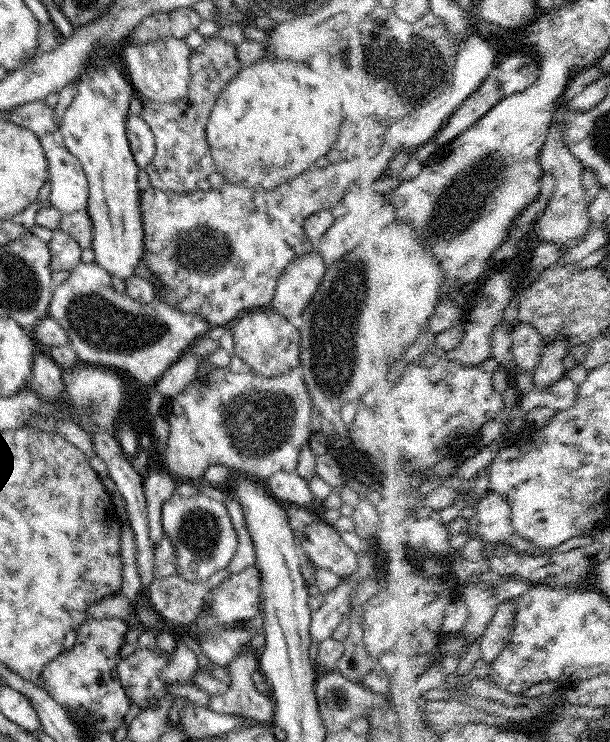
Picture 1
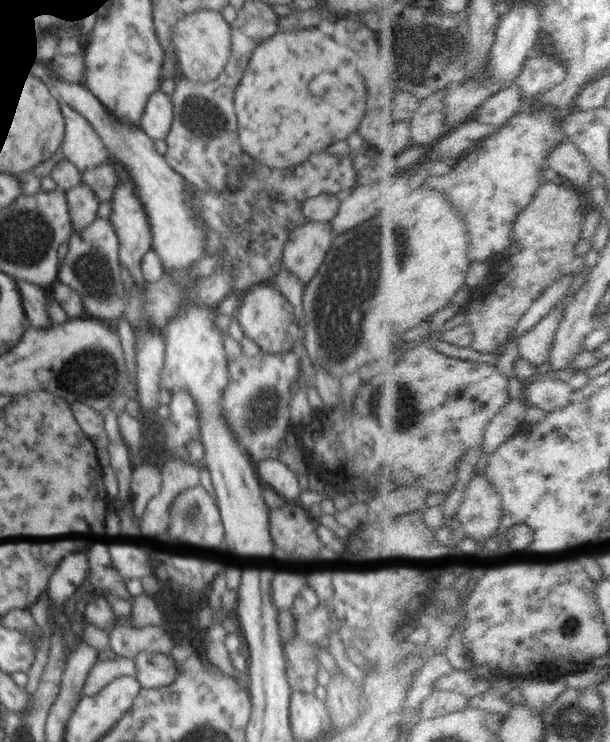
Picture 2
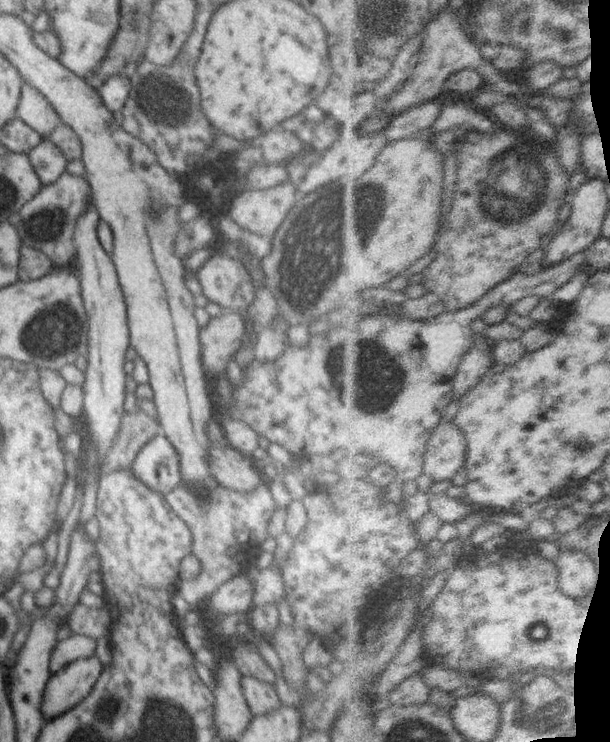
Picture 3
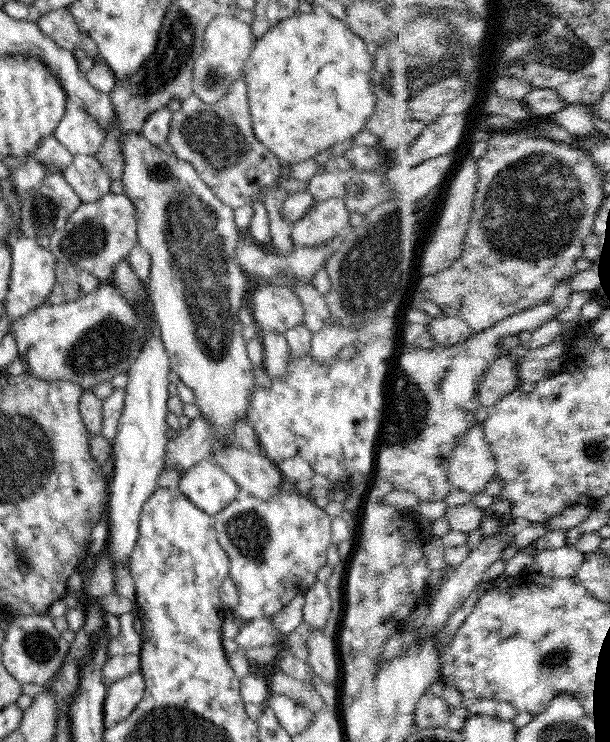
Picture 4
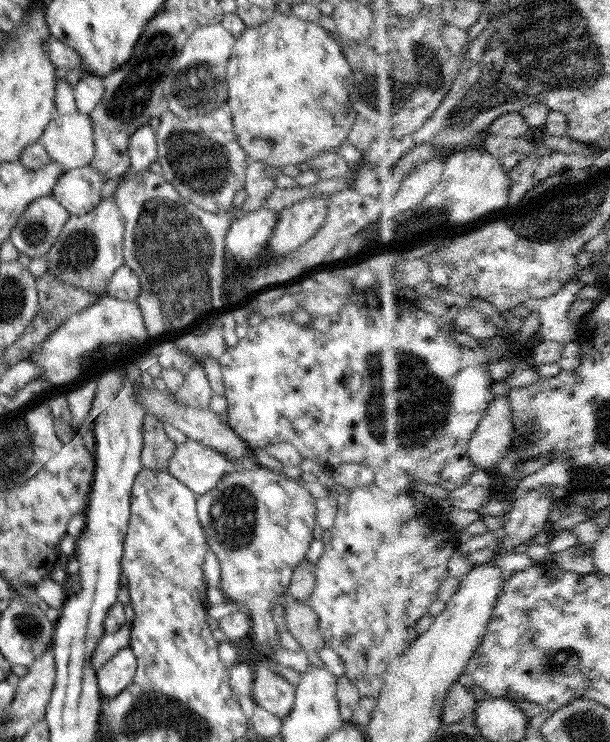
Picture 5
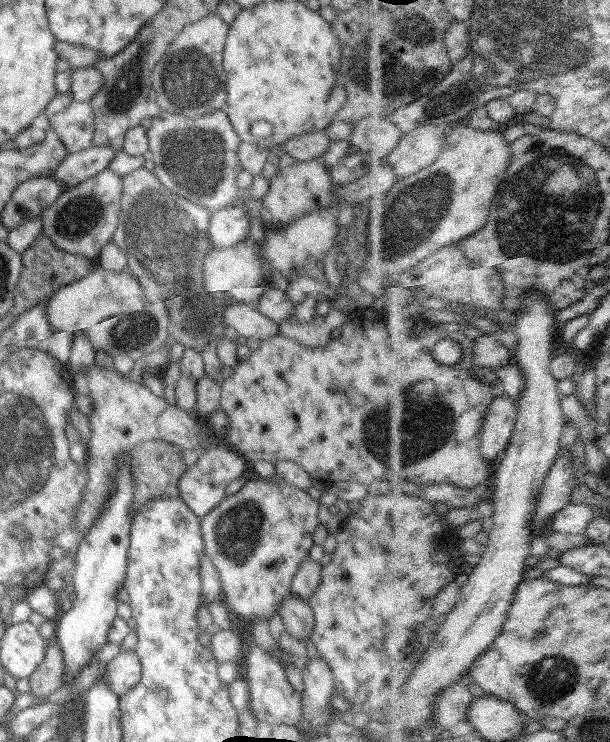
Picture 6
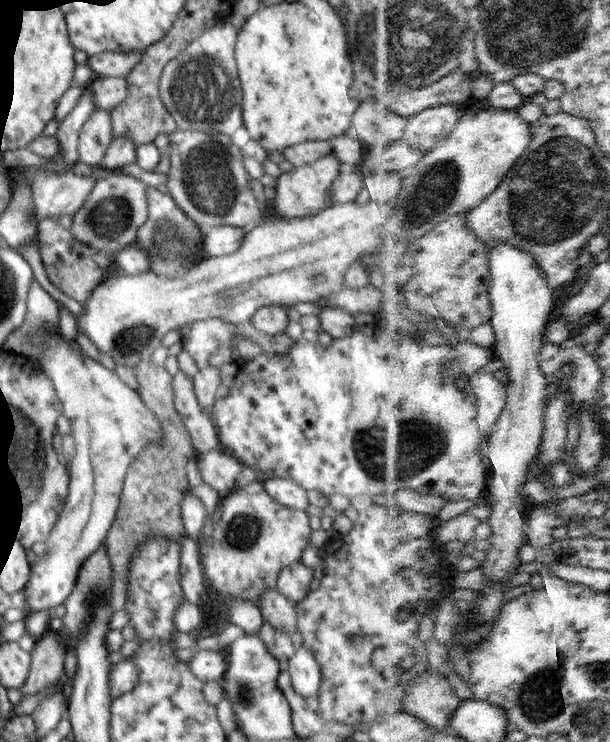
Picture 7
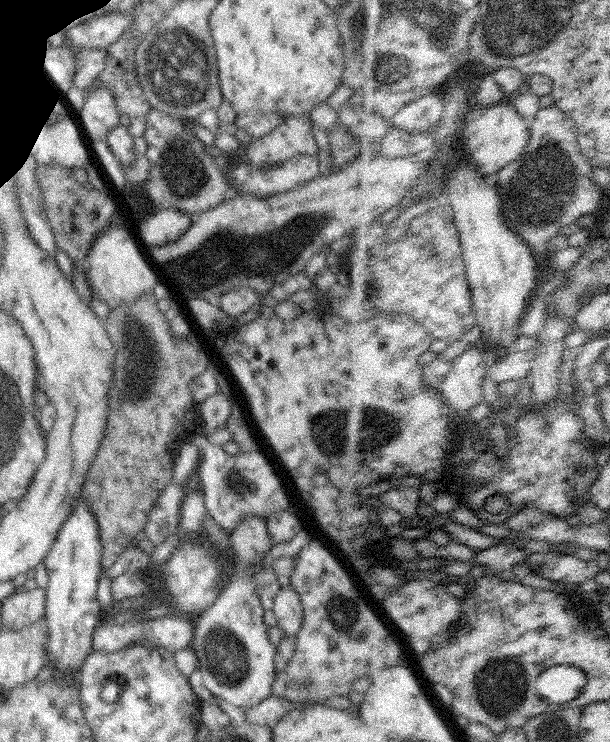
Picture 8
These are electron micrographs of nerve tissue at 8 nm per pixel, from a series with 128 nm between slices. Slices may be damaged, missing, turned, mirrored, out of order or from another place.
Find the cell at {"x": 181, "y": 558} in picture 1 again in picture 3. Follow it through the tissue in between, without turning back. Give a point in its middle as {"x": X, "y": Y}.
{"x": 158, "y": 466}

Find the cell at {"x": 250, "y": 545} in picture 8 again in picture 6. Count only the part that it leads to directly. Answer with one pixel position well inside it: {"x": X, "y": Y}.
{"x": 299, "y": 619}

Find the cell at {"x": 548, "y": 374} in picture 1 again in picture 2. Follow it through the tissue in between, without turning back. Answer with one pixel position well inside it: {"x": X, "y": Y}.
{"x": 580, "y": 321}

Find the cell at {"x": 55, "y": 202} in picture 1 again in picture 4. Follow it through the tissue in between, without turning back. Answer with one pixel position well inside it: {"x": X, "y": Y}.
{"x": 79, "y": 133}

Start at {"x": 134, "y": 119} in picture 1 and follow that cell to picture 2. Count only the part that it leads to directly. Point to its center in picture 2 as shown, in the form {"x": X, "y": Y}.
{"x": 157, "y": 122}

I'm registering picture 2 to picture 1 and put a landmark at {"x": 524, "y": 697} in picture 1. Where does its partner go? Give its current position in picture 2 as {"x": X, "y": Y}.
{"x": 499, "y": 669}

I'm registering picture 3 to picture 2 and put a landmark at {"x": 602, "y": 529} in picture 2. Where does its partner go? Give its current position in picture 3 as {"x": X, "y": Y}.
{"x": 565, "y": 482}

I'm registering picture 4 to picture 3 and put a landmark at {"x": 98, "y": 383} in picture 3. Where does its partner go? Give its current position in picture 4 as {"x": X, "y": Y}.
{"x": 145, "y": 409}

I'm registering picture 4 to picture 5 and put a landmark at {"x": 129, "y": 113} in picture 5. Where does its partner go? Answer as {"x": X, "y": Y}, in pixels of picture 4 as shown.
{"x": 145, "y": 103}

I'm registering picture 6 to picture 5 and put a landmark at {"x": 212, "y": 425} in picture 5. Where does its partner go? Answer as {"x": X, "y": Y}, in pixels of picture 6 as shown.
{"x": 220, "y": 443}

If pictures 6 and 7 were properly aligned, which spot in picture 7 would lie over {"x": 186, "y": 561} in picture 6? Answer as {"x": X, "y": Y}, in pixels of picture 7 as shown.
{"x": 180, "y": 574}

